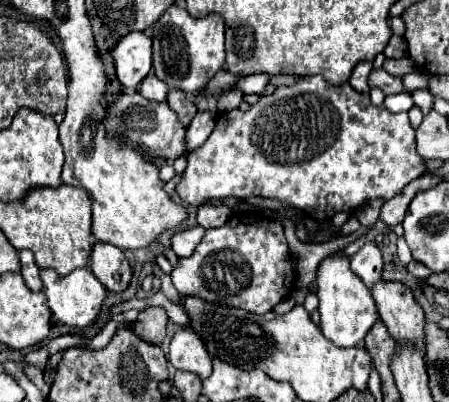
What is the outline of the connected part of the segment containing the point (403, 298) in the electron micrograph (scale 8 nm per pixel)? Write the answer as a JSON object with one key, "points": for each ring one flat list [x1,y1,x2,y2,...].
{"points":[[380,280,372,286,382,322,390,336,400,342,424,342,424,310,414,300,412,290,402,282]]}

